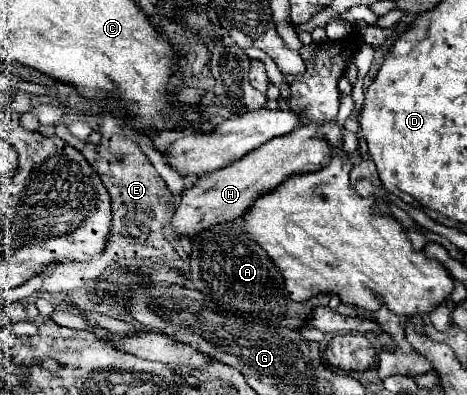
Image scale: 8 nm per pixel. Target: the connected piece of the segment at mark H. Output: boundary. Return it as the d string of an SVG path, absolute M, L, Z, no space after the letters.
M329 122L325 126L301 126L295 128L295 132L289 132L285 136L277 136L263 146L255 148L247 156L235 160L233 164L215 170L207 176L201 176L197 184L181 194L181 200L177 204L173 226L179 234L195 236L205 228L211 228L221 222L235 220L247 212L247 208L263 194L277 188L281 182L289 180L297 174L309 174L315 170L321 170L331 160L329 144L339 146L341 144L341 128L335 122Z

